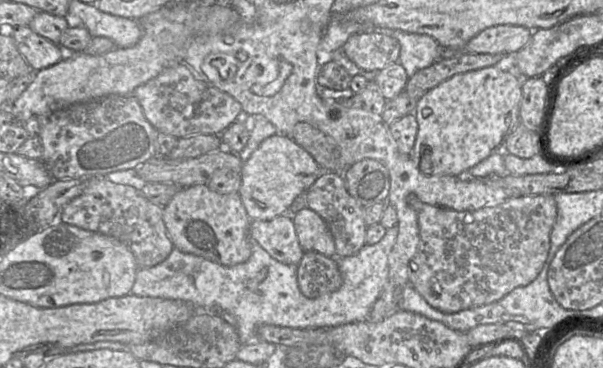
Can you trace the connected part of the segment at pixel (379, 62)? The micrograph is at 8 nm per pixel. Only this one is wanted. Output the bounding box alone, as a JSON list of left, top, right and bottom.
[342,32,399,71]

